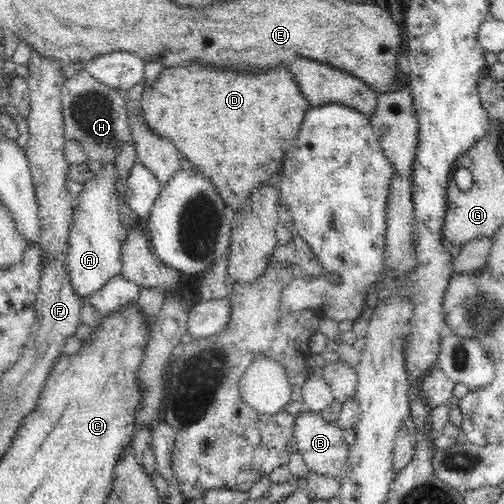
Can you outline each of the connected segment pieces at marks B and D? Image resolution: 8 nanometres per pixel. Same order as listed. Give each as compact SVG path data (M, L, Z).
M304 412L298 414L295 422L295 440L297 450L303 456L307 468L312 472L342 479L350 466L351 446L345 444L343 430L337 423L326 421L320 413Z
M197 61L183 66L164 67L157 79L145 87L141 100L141 112L149 129L174 142L180 154L192 162L196 170L210 178L226 206L234 211L260 185L277 184L286 148L294 144L304 115L311 107L299 91L288 65L278 64L278 68L267 70L260 74L242 74L238 68L212 70L211 66Z

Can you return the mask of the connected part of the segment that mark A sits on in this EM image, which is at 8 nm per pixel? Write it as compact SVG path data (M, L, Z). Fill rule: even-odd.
M114 162L93 166L94 176L85 182L82 191L76 196L77 209L74 211L73 222L69 230L69 247L66 257L66 270L71 278L74 293L89 302L100 288L112 278L122 274L122 222L118 213L121 202L116 189L116 172Z

